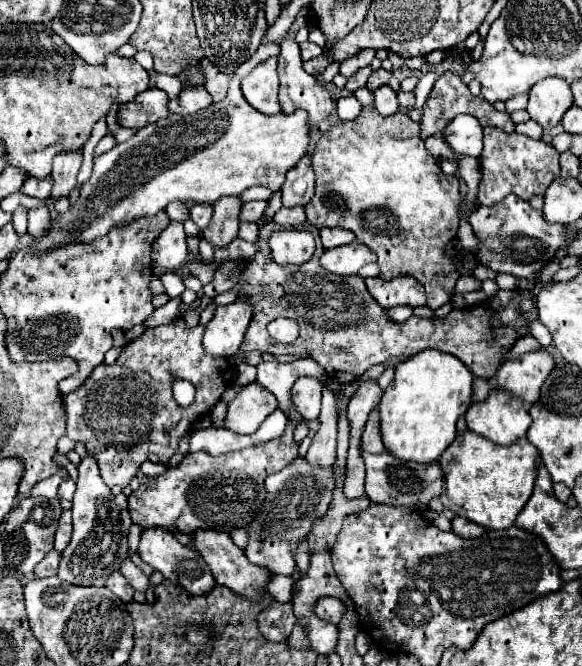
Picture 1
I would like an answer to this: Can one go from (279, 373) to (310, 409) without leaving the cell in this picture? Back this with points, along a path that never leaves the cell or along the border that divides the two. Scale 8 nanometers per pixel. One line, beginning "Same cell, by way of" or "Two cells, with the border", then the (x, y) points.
Two cells, with the border (306, 421), (297, 408), (296, 401), (294, 401), (292, 393), (293, 384), (299, 378), (305, 376), (318, 378), (322, 383)

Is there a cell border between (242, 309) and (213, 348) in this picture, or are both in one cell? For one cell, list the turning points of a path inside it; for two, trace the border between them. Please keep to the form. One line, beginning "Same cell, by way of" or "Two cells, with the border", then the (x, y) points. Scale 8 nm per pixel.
Same cell, by way of (216, 332)

